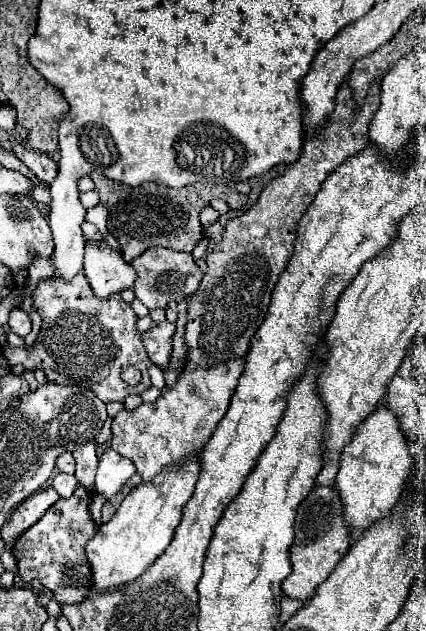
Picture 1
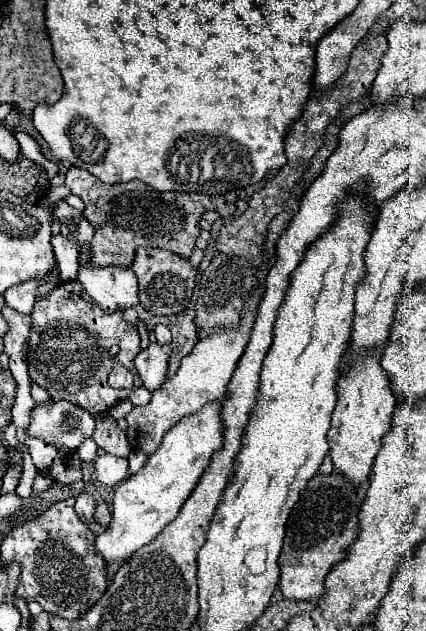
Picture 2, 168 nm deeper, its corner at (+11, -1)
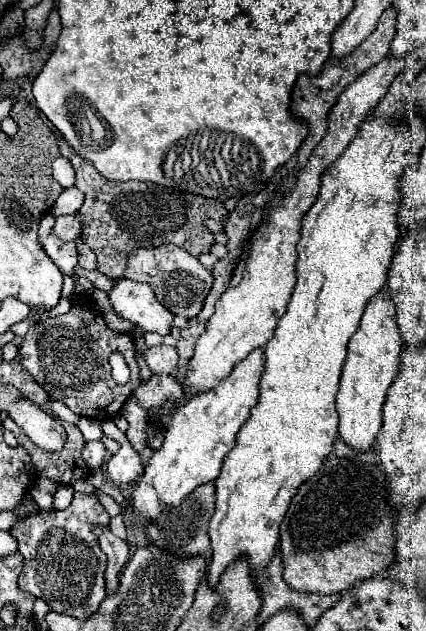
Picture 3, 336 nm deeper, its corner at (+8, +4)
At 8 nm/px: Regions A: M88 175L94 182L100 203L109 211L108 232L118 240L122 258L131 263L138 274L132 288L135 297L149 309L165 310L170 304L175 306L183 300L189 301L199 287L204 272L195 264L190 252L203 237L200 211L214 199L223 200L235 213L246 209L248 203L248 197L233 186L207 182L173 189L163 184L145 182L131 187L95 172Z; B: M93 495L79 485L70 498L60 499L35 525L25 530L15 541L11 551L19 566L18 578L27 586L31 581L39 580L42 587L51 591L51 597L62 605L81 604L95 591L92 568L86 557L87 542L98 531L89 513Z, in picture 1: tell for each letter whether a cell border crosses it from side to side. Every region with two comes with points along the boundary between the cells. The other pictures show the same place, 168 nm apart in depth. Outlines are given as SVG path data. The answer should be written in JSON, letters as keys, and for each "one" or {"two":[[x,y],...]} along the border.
{"A":{"two":[[189,253],[169,247],[152,246],[129,262]]},"B":"one"}

